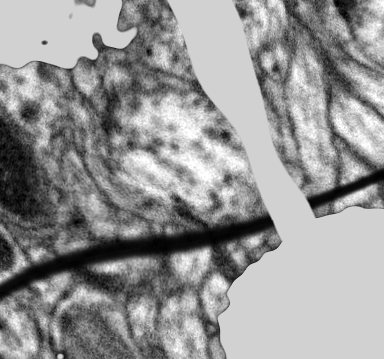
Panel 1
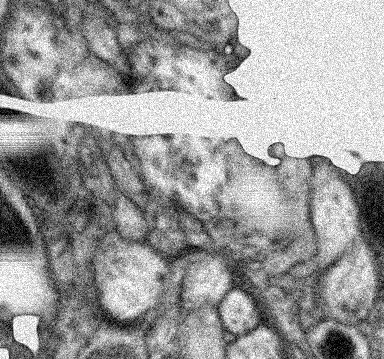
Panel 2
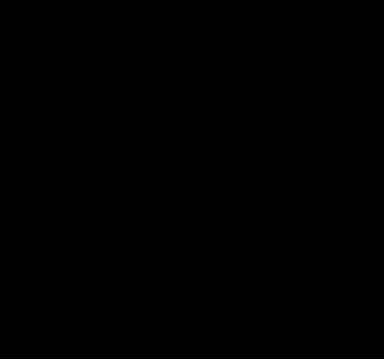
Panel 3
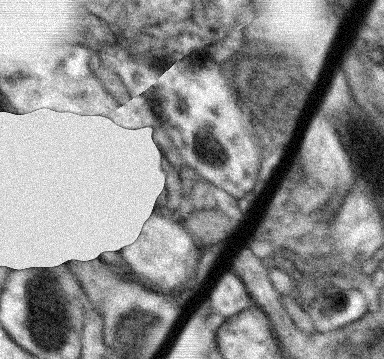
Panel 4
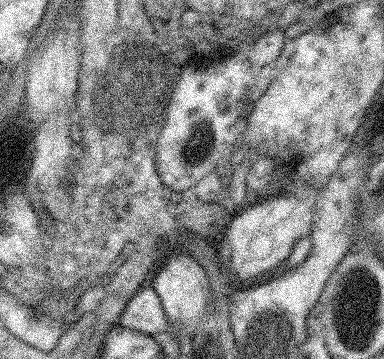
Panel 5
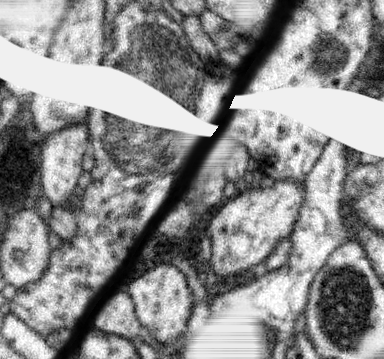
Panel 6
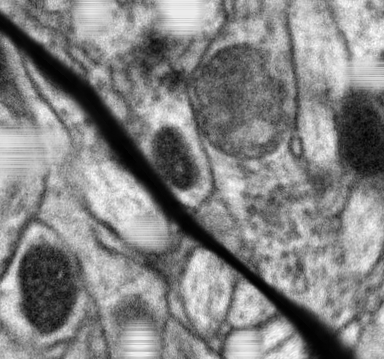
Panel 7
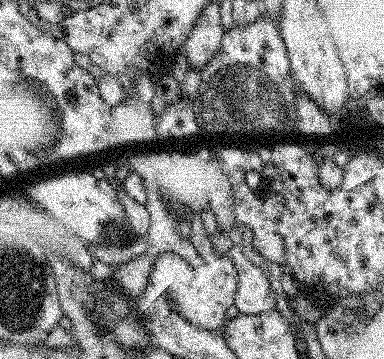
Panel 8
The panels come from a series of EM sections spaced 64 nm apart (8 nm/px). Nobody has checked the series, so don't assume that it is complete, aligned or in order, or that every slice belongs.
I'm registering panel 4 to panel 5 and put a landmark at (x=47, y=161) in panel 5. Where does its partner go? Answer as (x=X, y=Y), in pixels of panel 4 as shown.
(x=326, y=144)

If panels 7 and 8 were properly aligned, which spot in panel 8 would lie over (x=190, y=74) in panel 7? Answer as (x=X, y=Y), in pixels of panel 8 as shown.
(x=193, y=88)

